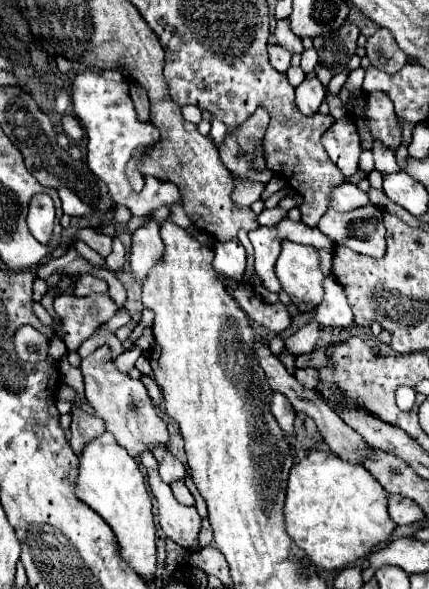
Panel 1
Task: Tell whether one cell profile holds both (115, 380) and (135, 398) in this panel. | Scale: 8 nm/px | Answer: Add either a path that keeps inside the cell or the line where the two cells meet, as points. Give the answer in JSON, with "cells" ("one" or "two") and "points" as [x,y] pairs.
{"cells":"one","points":[[135,388]]}

